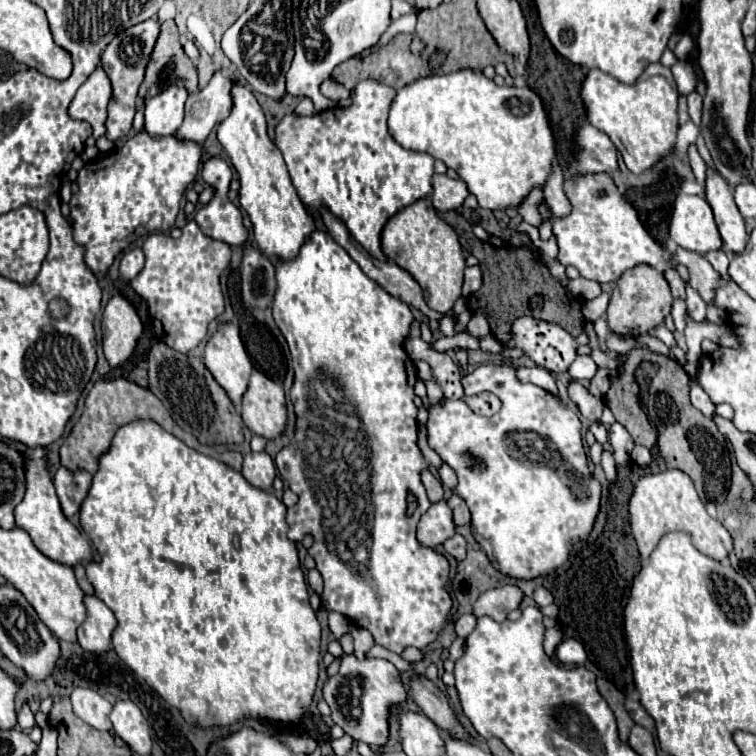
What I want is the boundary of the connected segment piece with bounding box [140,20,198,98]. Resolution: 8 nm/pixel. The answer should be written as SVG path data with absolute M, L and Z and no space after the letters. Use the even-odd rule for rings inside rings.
M166 20L160 26L160 36L146 66L146 78L140 86L140 96L156 96L172 82L182 82L190 92L198 90L198 74L192 60L186 56L182 44L178 42L176 22Z

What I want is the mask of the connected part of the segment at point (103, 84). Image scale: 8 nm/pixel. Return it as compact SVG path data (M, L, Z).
M102 68L94 70L90 78L78 88L74 100L70 102L68 114L76 120L84 120L92 126L92 136L100 138L106 132L106 104L110 100L110 80Z

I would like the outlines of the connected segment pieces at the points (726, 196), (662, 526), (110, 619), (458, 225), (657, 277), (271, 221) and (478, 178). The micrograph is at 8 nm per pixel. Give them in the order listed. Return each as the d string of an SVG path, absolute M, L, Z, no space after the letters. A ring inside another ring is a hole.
M708 170L706 178L706 198L708 204L712 206L720 236L722 236L722 250L728 254L740 254L746 248L746 228L744 228L744 218L738 214L738 206L734 206L732 190L724 182L724 178Z
M678 468L646 474L636 482L634 494L630 498L630 524L638 550L644 560L650 556L662 534L670 530L686 530L688 534L692 534L692 542L698 550L702 550L702 554L710 558L718 558L720 562L726 560L732 550L730 532L706 512L690 476Z
M84 596L84 606L86 618L76 630L78 644L94 654L106 652L110 648L110 638L116 628L116 618L112 610L96 596Z
M452 210L452 212L438 212L438 214L444 222L448 222L456 230L460 244L478 260L482 260L480 262L482 286L468 298L468 310L472 314L484 314L484 318L492 328L492 334L500 342L506 342L506 338L510 338L510 322L514 322L518 314L530 314L534 318L560 324L564 330L568 330L574 336L582 332L584 316L582 316L582 306L578 298L568 296L568 290L560 284L560 280L556 280L550 274L550 270L528 248L522 248L522 264L520 264L520 260L516 258L516 252L502 250L488 242L480 242L472 232L470 222L460 212ZM520 272L522 272L522 278L520 278Z
M638 264L634 268L626 270L612 290L610 304L608 304L608 310L606 310L608 326L614 334L648 332L650 328L664 322L664 318L670 314L672 302L674 302L674 298L670 294L670 284L666 282L664 272L660 272L652 266L646 266L646 264Z
M236 80L232 82L232 112L220 122L216 132L224 152L240 176L240 204L252 220L258 248L266 256L282 254L282 258L294 258L298 246L306 240L306 234L316 226L292 186L282 152L270 140L264 112L248 86Z
M474 70L426 76L400 88L390 104L388 130L402 148L428 152L454 168L486 210L518 206L534 186L544 186L556 156L540 98L530 88L496 86Z

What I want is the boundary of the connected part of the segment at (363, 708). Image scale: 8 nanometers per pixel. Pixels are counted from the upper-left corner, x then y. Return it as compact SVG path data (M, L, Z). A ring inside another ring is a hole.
M344 654L338 674L324 684L324 700L332 710L332 720L348 736L366 742L372 748L378 748L388 742L388 708L392 704L404 704L406 688L402 686L398 670L388 660L358 660L352 654Z

